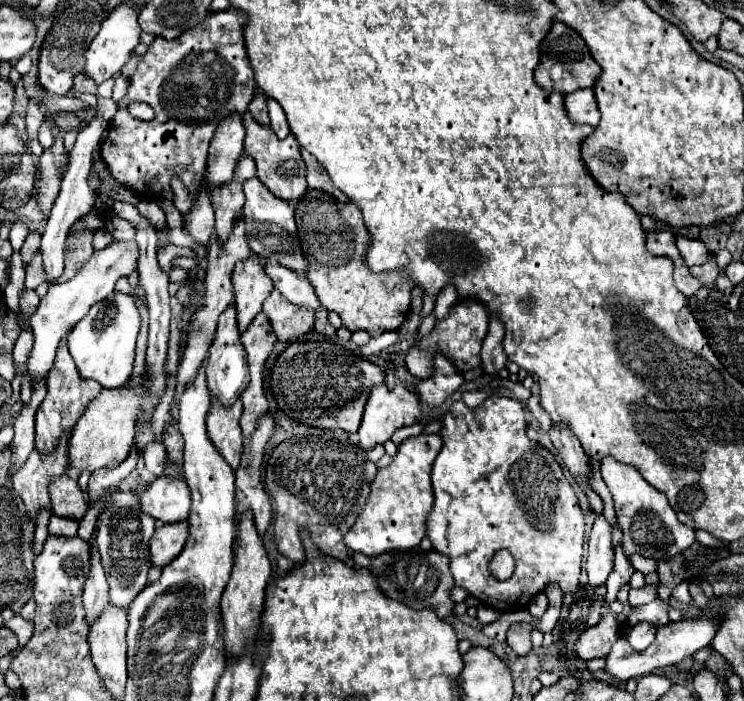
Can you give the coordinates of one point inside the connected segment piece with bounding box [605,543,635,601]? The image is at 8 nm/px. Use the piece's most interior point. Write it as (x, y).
(622, 572)

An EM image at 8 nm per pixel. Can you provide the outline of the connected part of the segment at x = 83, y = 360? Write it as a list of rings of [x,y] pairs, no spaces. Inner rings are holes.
[[[111,293],[105,301],[91,307],[87,317],[75,325],[67,337],[69,353],[77,365],[81,379],[93,379],[101,387],[121,387],[133,373],[135,341],[139,335],[139,313],[133,299],[125,293]]]

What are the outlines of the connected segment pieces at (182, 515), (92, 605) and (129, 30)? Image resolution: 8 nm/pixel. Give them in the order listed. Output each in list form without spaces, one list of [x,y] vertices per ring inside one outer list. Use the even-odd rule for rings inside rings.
[[[157,477],[141,493],[141,511],[163,523],[185,521],[191,507],[191,491],[183,479]]]
[[[97,517],[97,523],[95,523],[95,531],[93,531],[91,539],[89,539],[89,545],[91,545],[91,569],[89,569],[89,575],[87,575],[87,581],[85,581],[85,591],[83,591],[83,605],[85,605],[85,611],[87,611],[87,621],[89,623],[93,623],[99,617],[99,613],[105,609],[105,605],[109,603],[107,577],[103,573],[99,551],[95,549],[97,527],[99,527],[99,517]]]
[[[119,5],[115,11],[111,11],[107,15],[107,19],[103,21],[101,25],[101,31],[97,33],[97,37],[91,41],[87,53],[85,53],[85,71],[83,75],[87,79],[91,79],[95,85],[107,81],[109,77],[113,77],[113,73],[121,71],[121,67],[129,61],[135,45],[139,43],[139,35],[141,35],[141,29],[139,29],[139,23],[137,23],[137,17],[139,17],[139,9],[137,7],[131,7],[131,5]]]

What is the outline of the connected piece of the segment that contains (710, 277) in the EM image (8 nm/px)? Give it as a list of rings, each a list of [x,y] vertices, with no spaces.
[[[713,251],[709,253],[707,263],[703,263],[703,265],[695,265],[695,267],[691,267],[689,271],[701,281],[703,287],[707,287],[707,289],[717,289],[717,287],[715,287],[715,279],[717,279],[717,275],[719,275],[719,267],[717,267],[715,253],[713,253]]]

